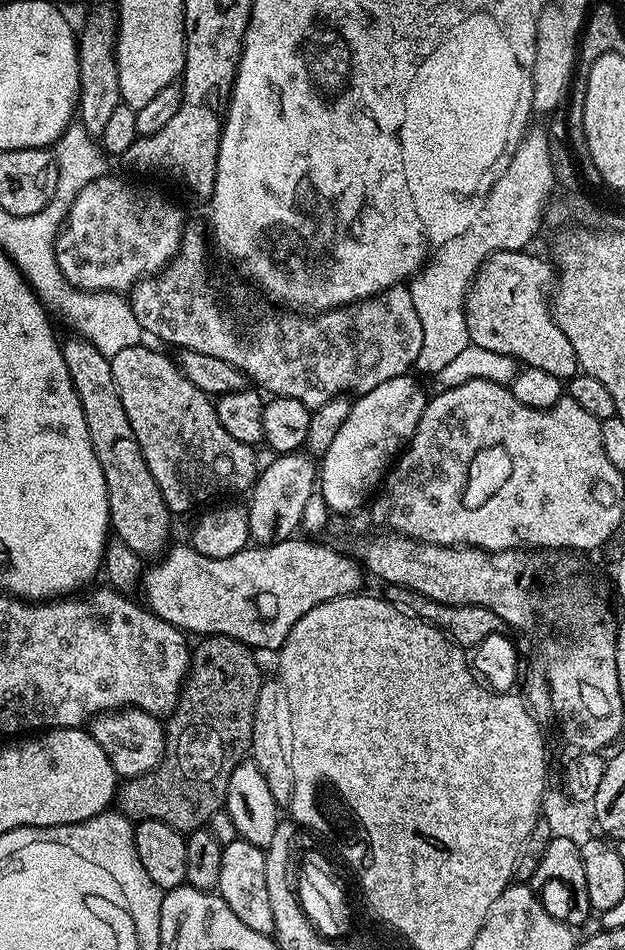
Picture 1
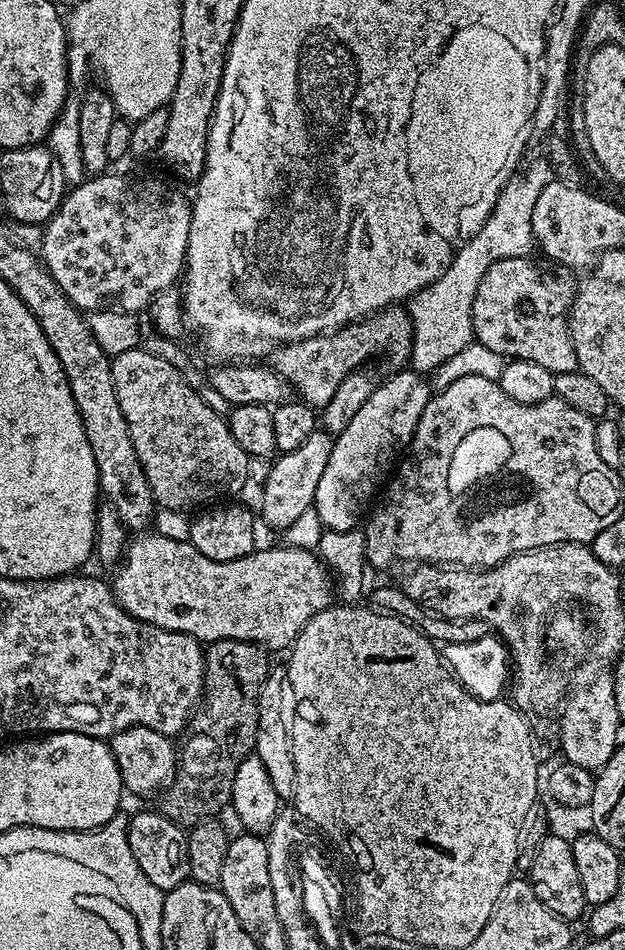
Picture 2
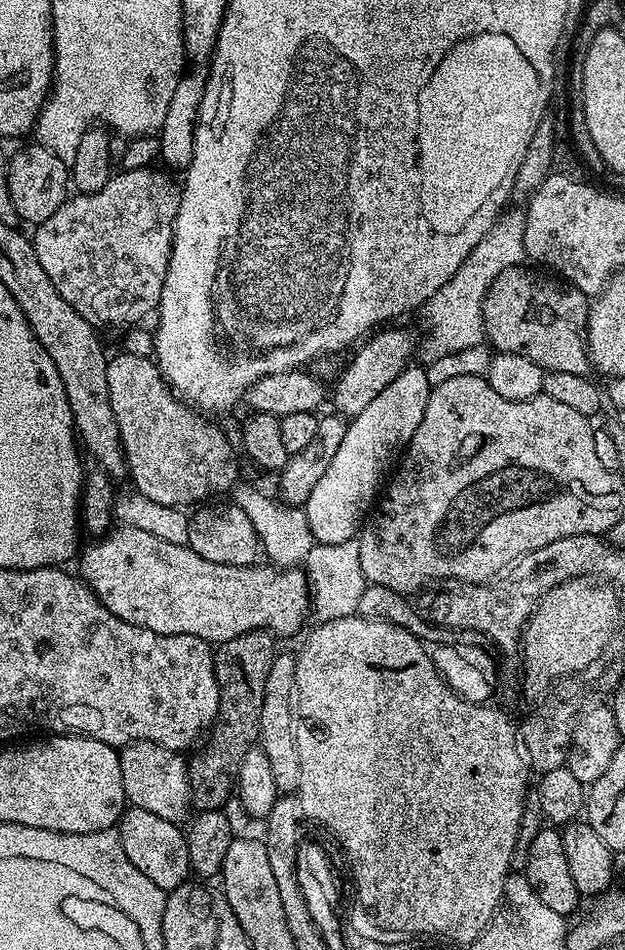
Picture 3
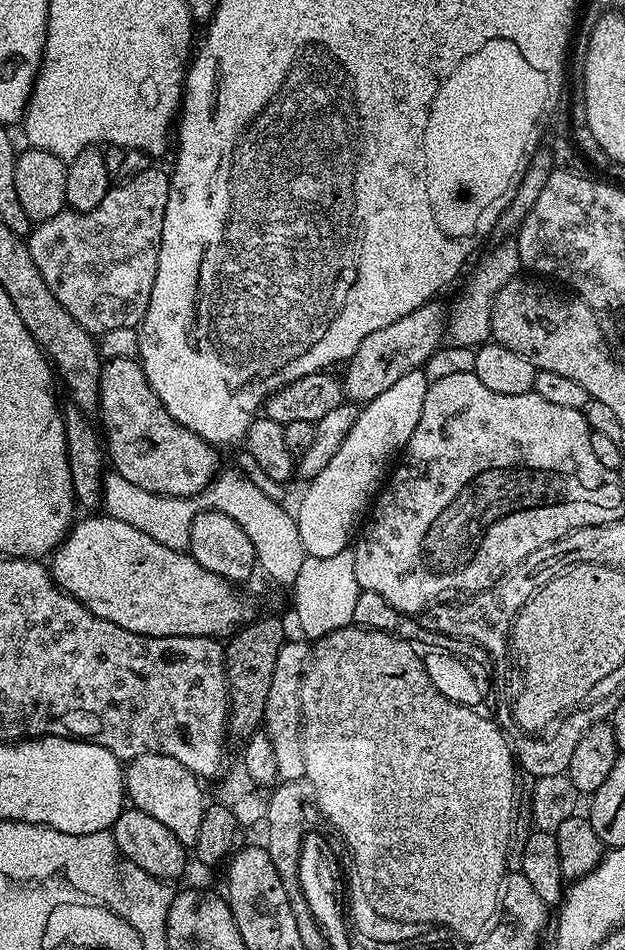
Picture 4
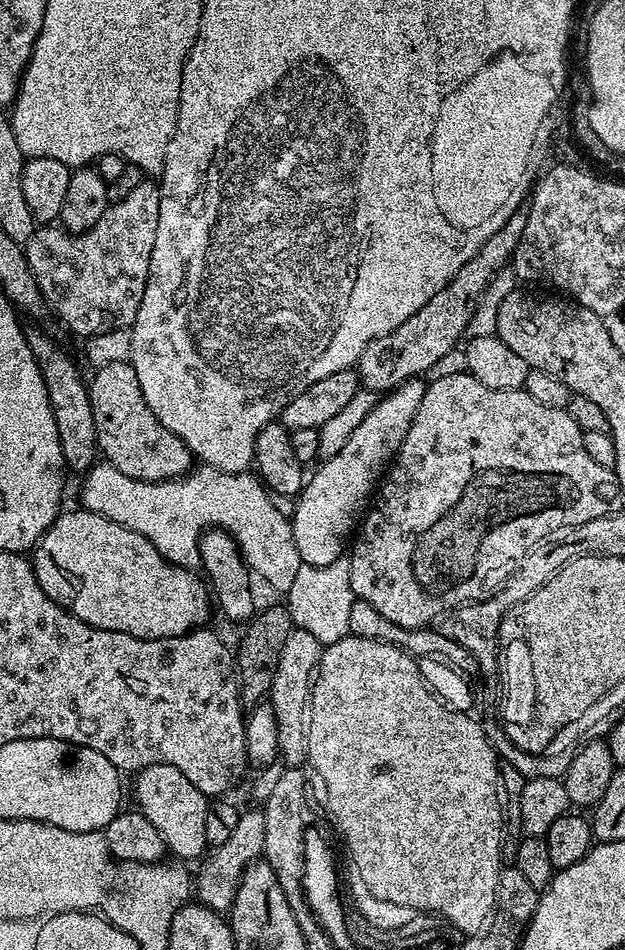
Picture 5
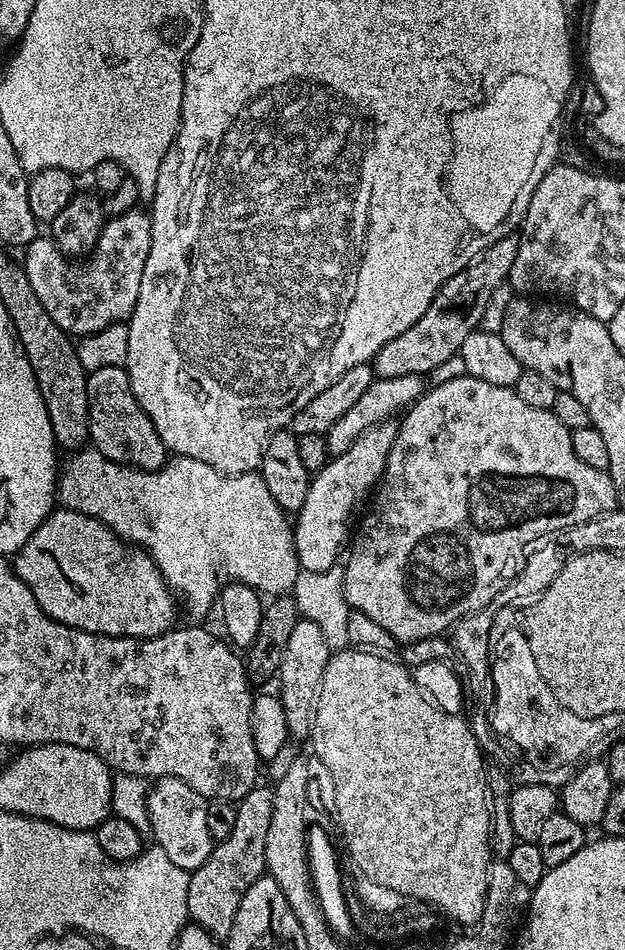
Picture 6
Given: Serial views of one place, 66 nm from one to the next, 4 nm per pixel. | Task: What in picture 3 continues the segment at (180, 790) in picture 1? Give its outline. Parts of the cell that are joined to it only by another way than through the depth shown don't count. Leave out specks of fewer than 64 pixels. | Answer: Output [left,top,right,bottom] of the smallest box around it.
[190,628,278,810]

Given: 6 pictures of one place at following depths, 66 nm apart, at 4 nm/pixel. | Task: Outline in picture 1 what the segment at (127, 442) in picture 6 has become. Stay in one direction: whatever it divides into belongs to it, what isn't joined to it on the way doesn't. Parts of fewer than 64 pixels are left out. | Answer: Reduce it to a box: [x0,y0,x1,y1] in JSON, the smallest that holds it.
[110,343,258,512]

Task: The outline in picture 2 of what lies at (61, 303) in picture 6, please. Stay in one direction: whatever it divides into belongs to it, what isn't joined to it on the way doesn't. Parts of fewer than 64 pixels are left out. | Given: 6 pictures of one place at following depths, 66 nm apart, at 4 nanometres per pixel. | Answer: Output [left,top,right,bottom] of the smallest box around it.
[40,172,192,314]

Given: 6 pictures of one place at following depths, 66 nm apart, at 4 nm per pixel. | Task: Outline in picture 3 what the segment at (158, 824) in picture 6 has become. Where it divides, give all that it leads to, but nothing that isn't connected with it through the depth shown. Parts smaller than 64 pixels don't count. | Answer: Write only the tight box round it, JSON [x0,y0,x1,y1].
[119,740,194,825]

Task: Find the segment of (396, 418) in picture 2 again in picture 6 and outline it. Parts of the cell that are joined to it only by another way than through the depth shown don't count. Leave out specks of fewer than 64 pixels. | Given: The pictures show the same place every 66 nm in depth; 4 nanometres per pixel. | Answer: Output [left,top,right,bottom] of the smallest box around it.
[294,419,397,571]

